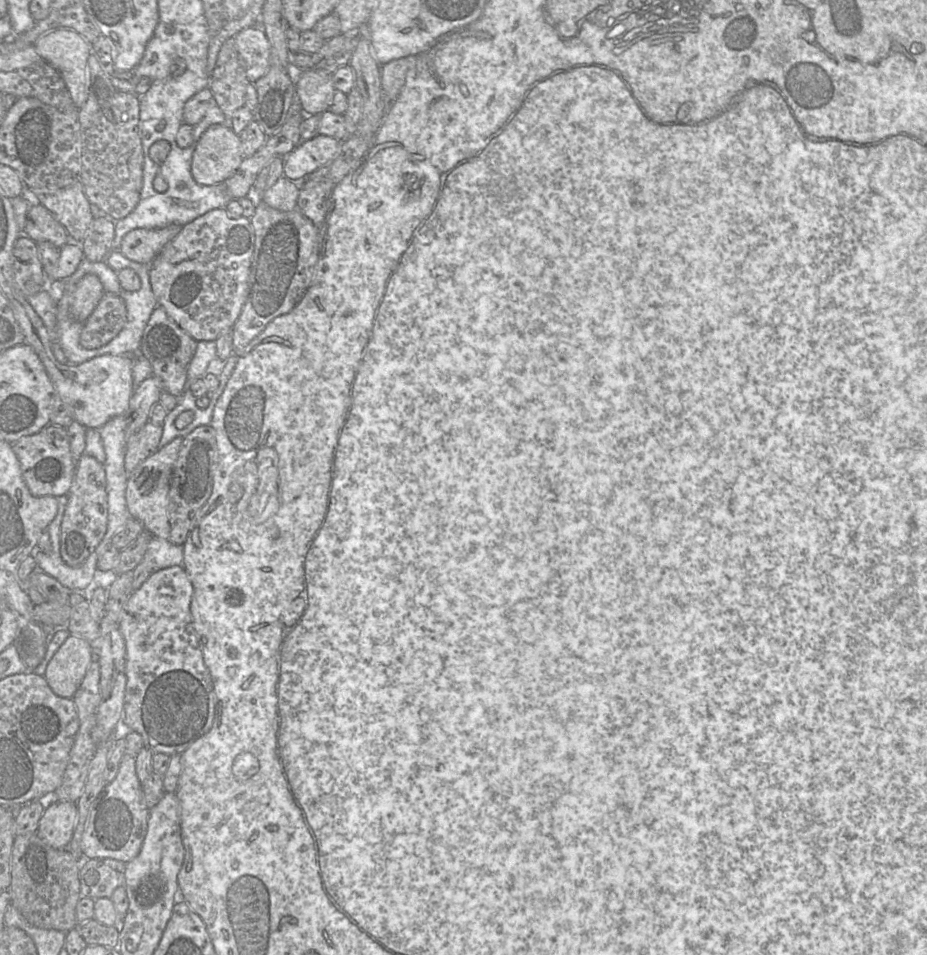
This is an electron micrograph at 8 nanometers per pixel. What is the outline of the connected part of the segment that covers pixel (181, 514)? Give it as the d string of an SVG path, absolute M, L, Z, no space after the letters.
M201 425L183 439L169 490L170 535L168 540L173 544L184 545L198 512L212 493L216 454L215 430L211 425Z

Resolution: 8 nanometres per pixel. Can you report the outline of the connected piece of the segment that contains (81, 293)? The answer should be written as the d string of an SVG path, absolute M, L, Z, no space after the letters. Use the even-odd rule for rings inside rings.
M86 274L77 284L70 313L73 319L84 323L92 314L104 294L100 279L94 274Z

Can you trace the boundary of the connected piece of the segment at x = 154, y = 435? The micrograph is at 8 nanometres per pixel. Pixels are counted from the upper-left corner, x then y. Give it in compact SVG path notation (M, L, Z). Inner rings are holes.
M147 422L126 443L125 469L130 475L147 457L159 449L163 426Z

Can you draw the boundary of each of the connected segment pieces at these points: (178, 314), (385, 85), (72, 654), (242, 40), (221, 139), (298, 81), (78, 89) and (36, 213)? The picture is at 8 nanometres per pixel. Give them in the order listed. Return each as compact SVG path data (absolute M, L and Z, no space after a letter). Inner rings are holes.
M216 208L197 217L192 222L182 226L181 231L159 252L153 262L150 264L150 283L153 294L158 302L158 306L165 309L168 316L178 324L193 339L198 341L216 341L216 339L225 331L233 328L249 294L249 275L252 255L255 246L255 234L250 219L241 216L238 218L229 217L225 208Z
M407 56L381 65L381 87L386 104L391 104L400 94L410 69L416 65L417 56Z
M70 635L53 655L44 677L56 695L73 698L93 659L92 645L79 636Z
M260 25L241 30L233 39L248 81L253 84L271 65L270 43Z
M213 124L201 135L192 155L191 173L199 185L223 183L240 166L240 139L230 125Z
M304 69L295 79L295 98L305 115L320 115L329 110L335 87L333 73Z
M58 28L35 42L36 52L62 76L73 104L81 108L87 97L89 44L71 28Z
M40 203L30 205L23 234L36 243L48 241L59 249L67 243L65 228Z

